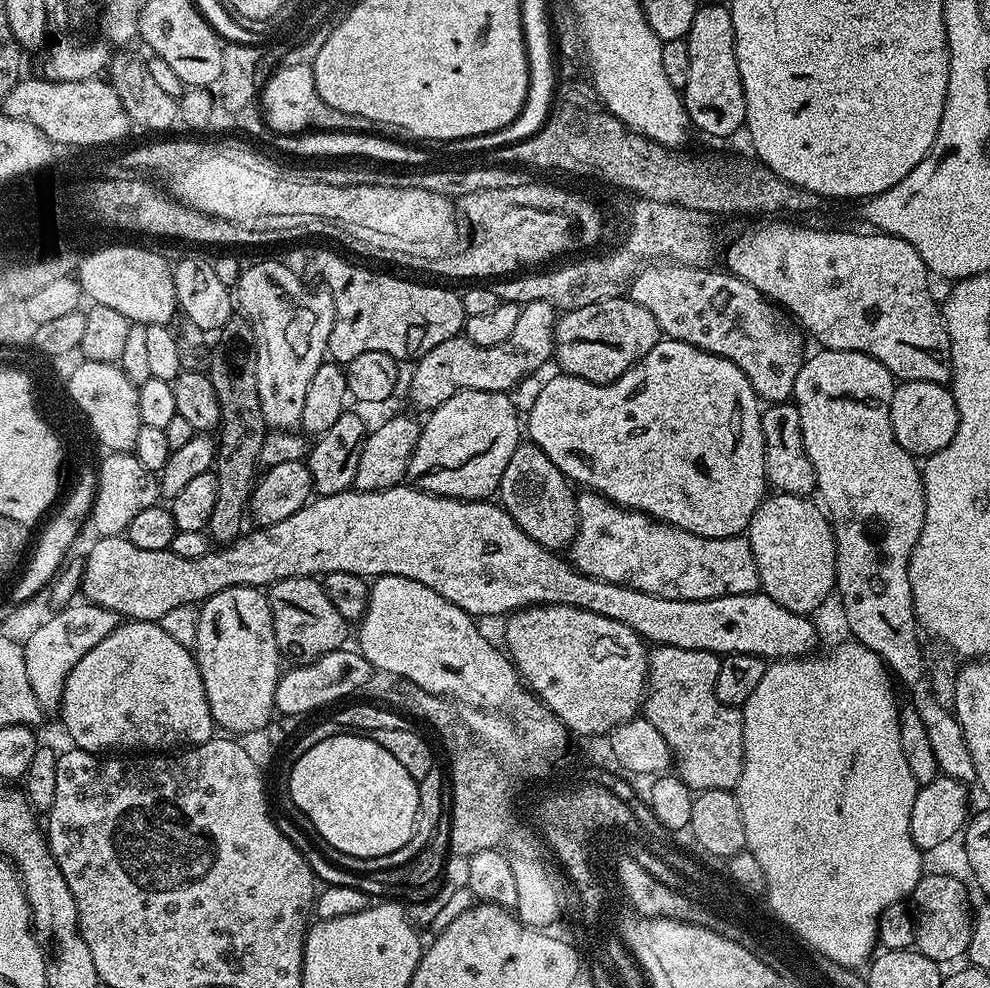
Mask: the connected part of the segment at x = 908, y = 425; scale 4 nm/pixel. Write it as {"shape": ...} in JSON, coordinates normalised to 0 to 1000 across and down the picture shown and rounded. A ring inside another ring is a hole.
{"shape":[[[914,385],[901,394],[899,427],[903,443],[926,464],[936,464],[957,451],[968,435],[969,426],[961,392],[943,387]]]}

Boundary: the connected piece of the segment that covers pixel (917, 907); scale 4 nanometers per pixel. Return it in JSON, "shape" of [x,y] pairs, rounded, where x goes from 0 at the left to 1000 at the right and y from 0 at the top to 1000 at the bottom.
{"shape":[[[930,886],[919,911],[925,928],[924,963],[935,966],[935,970],[951,978],[957,977],[957,972],[973,969],[980,957],[984,930],[984,919],[978,916],[978,903],[973,893],[962,887]]]}

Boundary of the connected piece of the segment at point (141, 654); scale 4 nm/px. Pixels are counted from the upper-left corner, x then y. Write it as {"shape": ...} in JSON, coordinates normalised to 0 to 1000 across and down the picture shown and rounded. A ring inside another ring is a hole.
{"shape":[[[128,629],[122,631],[112,642],[108,643],[91,661],[83,666],[82,670],[72,676],[71,682],[65,691],[64,706],[62,709],[61,724],[65,735],[73,747],[72,752],[84,758],[85,761],[108,761],[107,759],[127,759],[126,761],[168,761],[179,757],[188,757],[203,753],[214,748],[218,732],[212,723],[211,709],[208,706],[207,692],[204,690],[202,676],[199,674],[195,659],[173,646],[172,642],[164,638],[161,631],[157,629]]]}

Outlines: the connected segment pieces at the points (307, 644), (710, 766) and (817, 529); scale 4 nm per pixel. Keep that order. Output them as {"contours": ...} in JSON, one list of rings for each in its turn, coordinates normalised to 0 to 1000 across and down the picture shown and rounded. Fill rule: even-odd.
{"contours":[[[[298,583],[282,587],[270,596],[271,612],[275,618],[277,642],[283,655],[284,665],[295,667],[295,670],[320,668],[330,660],[344,655],[347,649],[349,630],[341,617],[337,617],[337,609],[329,605],[326,590],[314,583]]],[[[663,654],[655,661],[655,697],[648,714],[648,724],[655,728],[657,735],[661,735],[661,739],[665,739],[665,743],[669,743],[669,747],[673,749],[673,755],[677,755],[682,784],[687,786],[687,790],[693,797],[703,802],[712,802],[713,800],[739,800],[742,799],[743,793],[749,787],[749,775],[752,774],[752,752],[749,751],[752,722],[747,717],[738,717],[729,711],[725,711],[723,691],[725,690],[727,670],[728,665],[722,660],[714,660],[713,658],[689,658],[685,654]]],[[[777,501],[764,513],[764,519],[754,535],[756,548],[762,557],[762,569],[766,573],[768,595],[775,603],[782,605],[786,613],[794,613],[794,617],[807,623],[826,618],[832,606],[841,602],[844,593],[844,543],[837,523],[827,513],[824,515],[820,508],[811,502]]]]}

